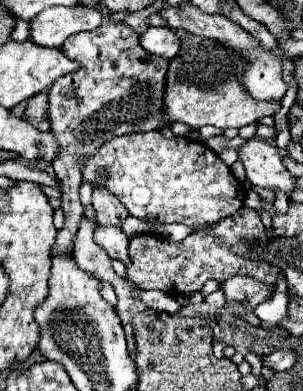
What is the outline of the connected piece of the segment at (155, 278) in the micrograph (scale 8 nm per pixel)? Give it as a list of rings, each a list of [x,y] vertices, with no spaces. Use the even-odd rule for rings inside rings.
[[[242,207],[238,213],[234,213],[234,217],[222,219],[210,231],[194,231],[180,243],[172,243],[164,237],[160,239],[152,233],[132,237],[130,247],[128,247],[130,263],[126,265],[126,275],[136,287],[144,291],[158,289],[174,297],[200,291],[208,279],[216,279],[224,283],[232,275],[252,275],[260,281],[266,281],[268,285],[276,285],[276,277],[280,275],[278,267],[270,263],[260,263],[260,261],[252,261],[246,257],[238,257],[230,251],[230,243],[238,243],[238,241],[264,243],[266,239],[268,237],[260,221],[260,215],[250,207]]]

